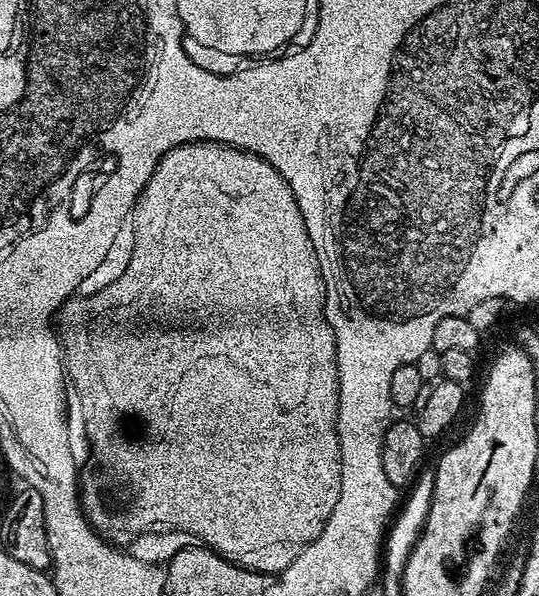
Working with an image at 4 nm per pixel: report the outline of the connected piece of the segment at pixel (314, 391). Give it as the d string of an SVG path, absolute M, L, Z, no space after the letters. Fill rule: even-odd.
M187 141L183 145L176 145L171 151L167 151L167 155L163 155L159 159L155 171L151 171L151 179L147 179L147 183L137 200L137 205L133 208L134 218L131 230L133 250L129 253L129 262L126 263L125 270L114 281L108 282L106 280L99 291L86 297L69 298L55 317L55 337L59 342L63 373L72 392L73 389L77 392L77 401L81 404L81 417L85 420L84 436L87 441L97 441L95 452L100 453L105 464L111 465L117 469L117 472L129 476L130 480L133 480L133 484L138 486L138 489L135 490L133 510L129 509L129 512L126 512L124 517L119 518L118 521L125 525L148 526L153 524L171 531L179 529L187 532L184 534L197 541L212 543L216 549L229 549L229 557L237 557L237 553L241 553L241 557L245 557L245 553L249 553L249 557L273 557L273 553L277 553L277 557L285 557L285 561L281 561L281 565L285 569L293 562L289 558L289 541L297 541L297 545L306 548L311 543L315 543L315 539L319 539L321 525L326 525L325 517L329 518L329 509L333 509L333 501L337 501L337 481L343 481L341 448L337 438L337 416L339 415L337 344L332 331L325 328L324 321L321 321L322 285L317 278L317 263L313 259L308 242L305 240L305 230L302 229L301 218L297 213L298 206L299 203L295 203L295 195L291 191L291 187L287 187L283 175L279 175L279 171L275 171L275 167L271 167L271 163L267 163L262 157L246 153L244 149L234 149L228 145L223 145L219 141ZM221 517L229 517L229 525L225 525L225 521L221 521Z

